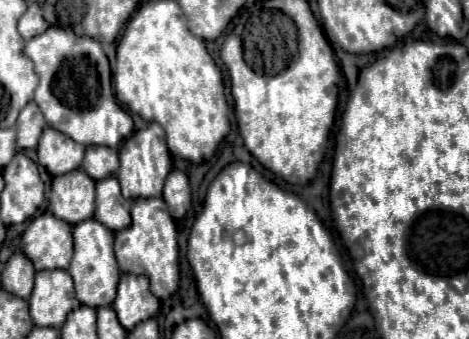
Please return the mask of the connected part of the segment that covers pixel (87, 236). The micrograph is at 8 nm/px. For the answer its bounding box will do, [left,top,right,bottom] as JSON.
[69,219,119,307]

